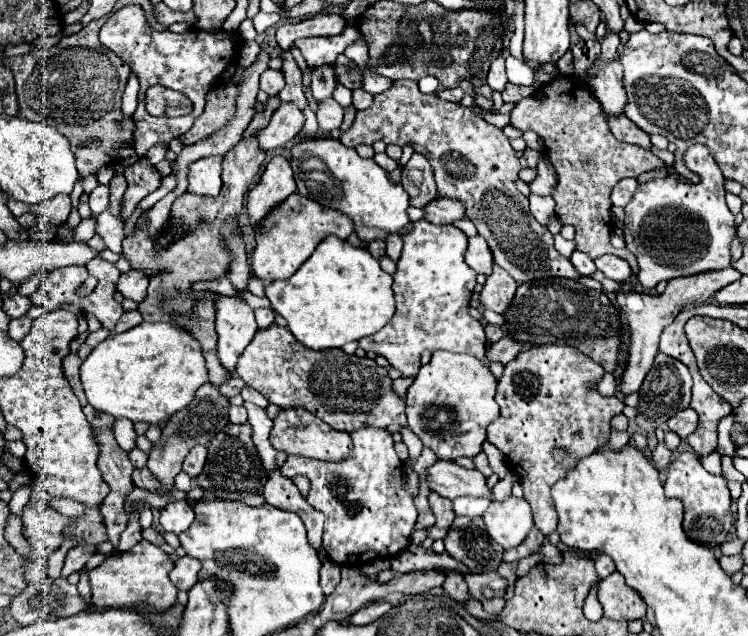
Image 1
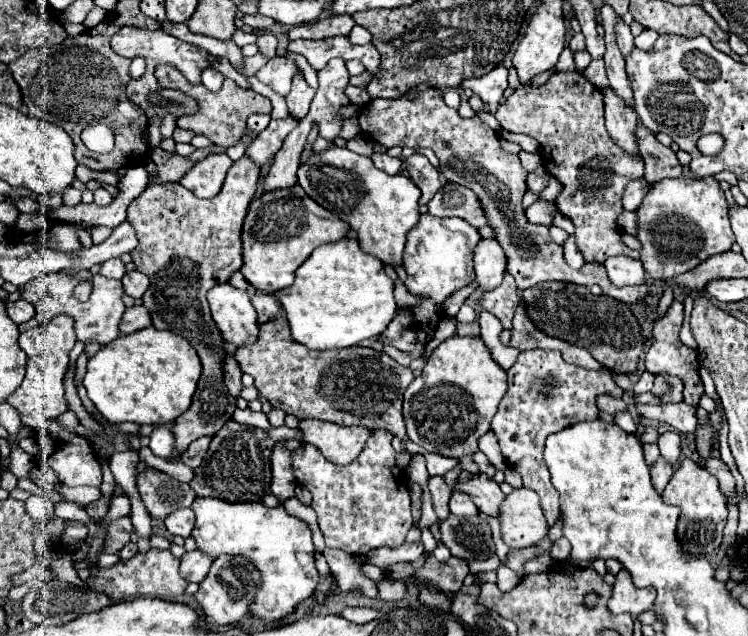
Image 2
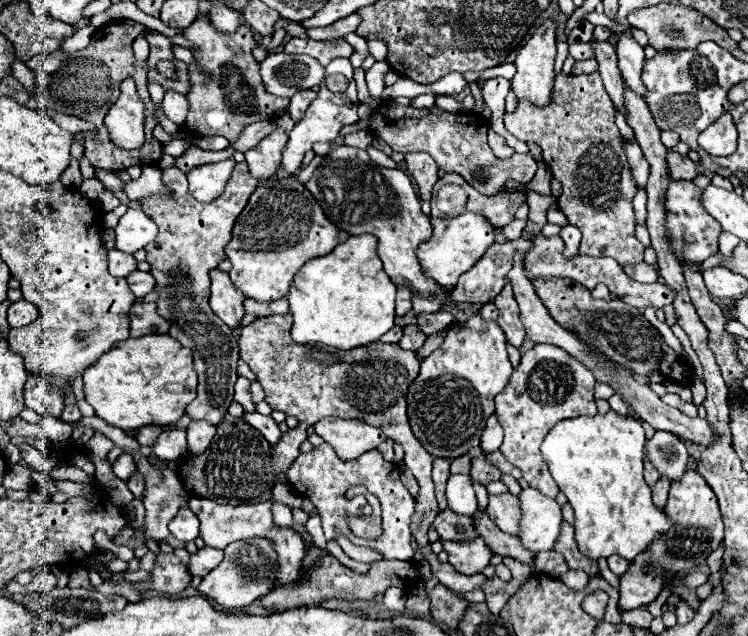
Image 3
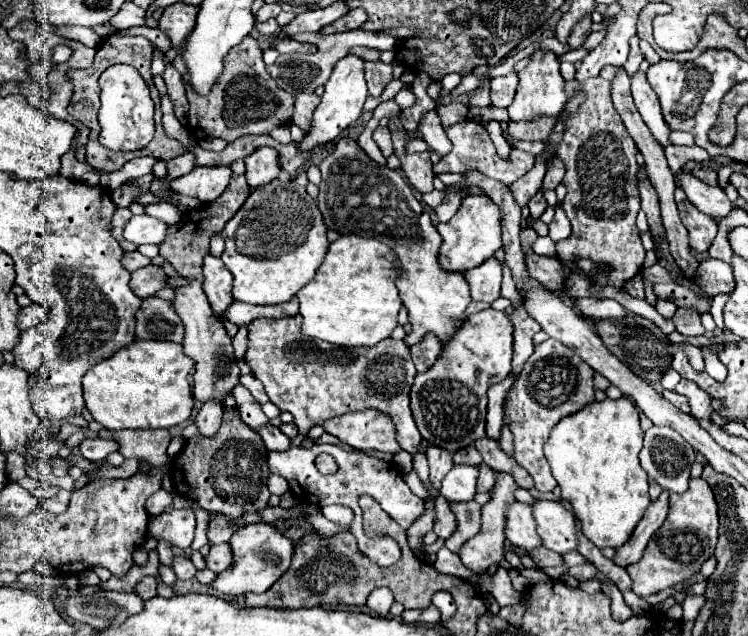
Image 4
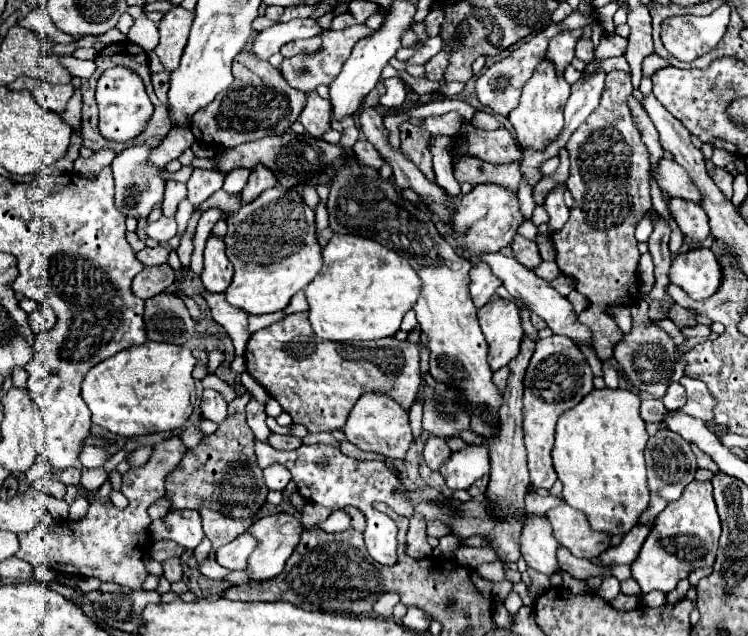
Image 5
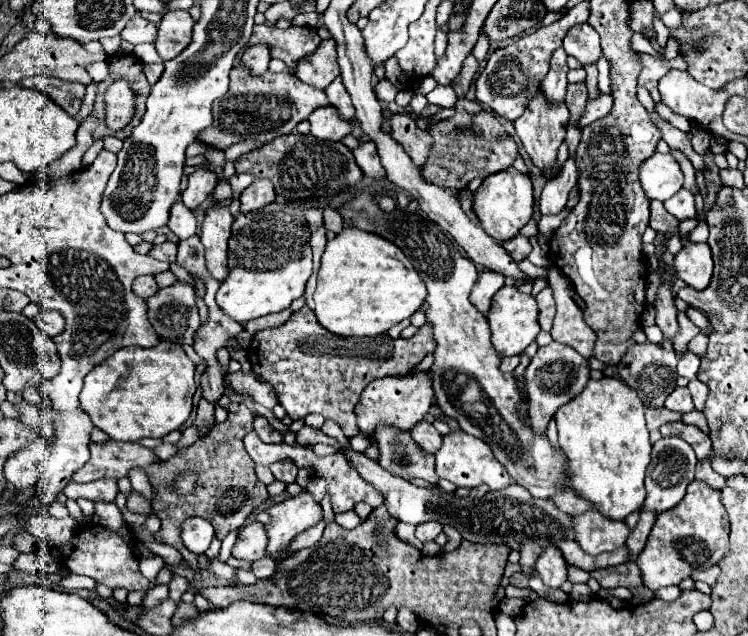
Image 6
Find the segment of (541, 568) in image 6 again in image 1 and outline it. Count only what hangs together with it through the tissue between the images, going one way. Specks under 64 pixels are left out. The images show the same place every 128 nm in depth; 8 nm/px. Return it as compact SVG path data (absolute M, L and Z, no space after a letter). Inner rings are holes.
M438 460L428 470L428 478L430 478L430 488L450 500L458 496L474 496L474 498L490 496L492 498L492 490L486 484L486 476L478 472L476 468L468 470L458 466L456 462Z

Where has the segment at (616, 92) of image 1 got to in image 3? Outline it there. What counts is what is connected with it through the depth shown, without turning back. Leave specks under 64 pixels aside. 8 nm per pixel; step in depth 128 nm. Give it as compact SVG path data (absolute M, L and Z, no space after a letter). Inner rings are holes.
M624 140L624 148L626 148L626 156L628 156L628 162L630 162L630 168L632 168L632 176L638 184L638 188L646 188L646 182L648 182L648 162L644 160L642 156L642 150L636 142L628 142Z

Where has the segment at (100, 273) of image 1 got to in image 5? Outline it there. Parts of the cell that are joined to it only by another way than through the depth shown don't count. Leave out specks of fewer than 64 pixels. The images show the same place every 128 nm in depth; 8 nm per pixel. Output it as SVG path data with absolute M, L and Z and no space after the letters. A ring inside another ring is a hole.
M156 246L156 248L144 248L138 254L138 260L144 262L146 266L160 266L168 262L168 250L164 246Z

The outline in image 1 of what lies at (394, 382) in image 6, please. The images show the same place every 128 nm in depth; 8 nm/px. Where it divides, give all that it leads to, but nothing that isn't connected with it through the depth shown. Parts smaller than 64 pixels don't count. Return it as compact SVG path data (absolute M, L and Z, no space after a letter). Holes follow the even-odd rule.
M288 408L278 414L274 420L274 428L270 432L270 442L276 450L284 450L286 454L300 454L318 460L344 460L348 452L352 452L352 436L348 432L340 432L330 428L326 422L316 418L314 414L306 412L304 408Z

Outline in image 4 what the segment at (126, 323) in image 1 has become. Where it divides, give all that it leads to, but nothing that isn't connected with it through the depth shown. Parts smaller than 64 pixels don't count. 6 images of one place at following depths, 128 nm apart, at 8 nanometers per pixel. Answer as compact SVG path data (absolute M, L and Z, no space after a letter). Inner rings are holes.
M158 296L144 298L136 312L136 338L140 340L170 340L182 344L184 324L170 300Z

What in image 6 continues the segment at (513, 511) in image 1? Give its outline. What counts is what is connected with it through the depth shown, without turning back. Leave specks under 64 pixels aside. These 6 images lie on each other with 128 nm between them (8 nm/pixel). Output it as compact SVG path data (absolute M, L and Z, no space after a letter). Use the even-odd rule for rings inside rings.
M586 512L582 516L574 516L578 542L584 552L596 556L602 552L612 552L622 548L632 534L624 520L608 520L600 516L600 512Z

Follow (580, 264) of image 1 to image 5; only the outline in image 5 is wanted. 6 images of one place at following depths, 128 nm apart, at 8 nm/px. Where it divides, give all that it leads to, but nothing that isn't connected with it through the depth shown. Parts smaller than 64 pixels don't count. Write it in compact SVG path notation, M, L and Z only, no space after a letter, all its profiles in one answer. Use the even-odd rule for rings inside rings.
M560 184L544 200L544 208L546 208L548 216L550 216L550 222L548 222L550 224L550 232L560 230L560 226L564 226L566 220L568 220L568 212L570 210L564 204L564 192L566 192L566 184Z

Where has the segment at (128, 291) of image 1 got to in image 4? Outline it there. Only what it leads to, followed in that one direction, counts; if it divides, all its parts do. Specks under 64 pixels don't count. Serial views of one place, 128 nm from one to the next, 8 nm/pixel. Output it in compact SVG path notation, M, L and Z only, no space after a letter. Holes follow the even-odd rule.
M146 266L140 268L136 272L132 272L132 280L130 280L130 288L138 298L148 298L154 296L158 290L166 288L168 276L162 270L162 266Z

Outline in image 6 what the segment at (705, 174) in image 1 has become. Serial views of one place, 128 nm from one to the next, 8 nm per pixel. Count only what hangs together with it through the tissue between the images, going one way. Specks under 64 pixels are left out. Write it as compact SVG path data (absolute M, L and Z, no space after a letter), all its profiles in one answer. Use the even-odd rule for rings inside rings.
M682 188L680 192L676 192L672 198L668 198L664 202L666 210L676 216L678 220L686 220L686 218L696 218L696 208L694 208L694 196L690 190Z

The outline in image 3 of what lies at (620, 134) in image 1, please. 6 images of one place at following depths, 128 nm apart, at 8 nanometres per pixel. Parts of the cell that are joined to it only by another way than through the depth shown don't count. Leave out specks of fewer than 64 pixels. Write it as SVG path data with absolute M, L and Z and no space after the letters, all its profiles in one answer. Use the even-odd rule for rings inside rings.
M668 150L668 170L672 180L694 180L700 170L698 164L694 164L688 156L678 156Z

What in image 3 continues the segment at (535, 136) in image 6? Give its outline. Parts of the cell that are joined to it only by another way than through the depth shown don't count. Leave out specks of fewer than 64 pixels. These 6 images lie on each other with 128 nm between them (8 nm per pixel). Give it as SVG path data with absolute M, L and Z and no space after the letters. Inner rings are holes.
M552 20L544 22L532 38L524 44L524 48L516 56L516 76L512 78L512 92L516 94L516 100L528 100L536 106L546 106L552 102L552 88L554 88L554 58L556 58L556 24Z

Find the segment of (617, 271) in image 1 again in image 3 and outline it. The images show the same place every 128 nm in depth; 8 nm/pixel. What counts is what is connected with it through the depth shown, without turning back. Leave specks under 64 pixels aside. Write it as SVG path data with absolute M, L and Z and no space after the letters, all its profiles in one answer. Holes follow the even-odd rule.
M640 262L634 266L624 266L624 272L636 282L656 282L658 280L656 266L650 266L646 262Z

